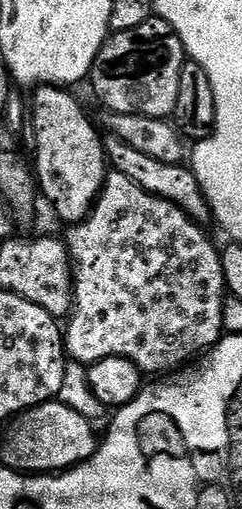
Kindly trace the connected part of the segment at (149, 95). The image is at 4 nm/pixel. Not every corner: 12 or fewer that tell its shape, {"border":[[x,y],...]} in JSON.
{"border":[[159,16],[93,64],[109,113],[169,119],[187,54]]}

